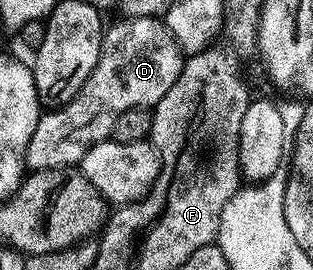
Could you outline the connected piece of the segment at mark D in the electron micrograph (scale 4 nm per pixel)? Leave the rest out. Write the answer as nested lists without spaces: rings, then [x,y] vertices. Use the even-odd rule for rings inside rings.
[[[132,17],[119,45],[119,33],[115,29],[108,28],[103,35],[103,48],[99,51],[97,67],[85,79],[81,91],[68,105],[60,105],[44,112],[40,116],[37,127],[31,136],[26,153],[26,168],[34,171],[36,169],[61,169],[64,167],[75,167],[83,160],[83,156],[91,150],[92,145],[104,140],[110,134],[113,123],[121,111],[130,109],[146,109],[154,107],[159,101],[167,97],[169,87],[177,83],[177,79],[183,70],[185,60],[184,50],[176,41],[174,34],[167,29],[159,17]]]

